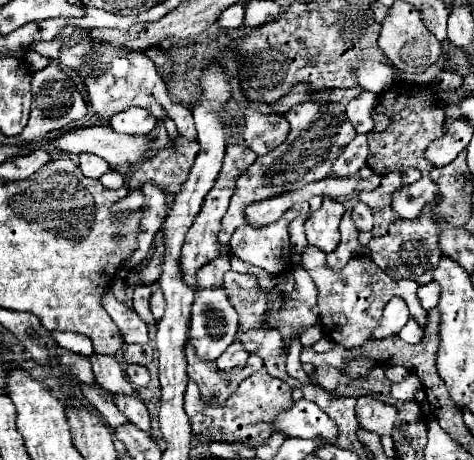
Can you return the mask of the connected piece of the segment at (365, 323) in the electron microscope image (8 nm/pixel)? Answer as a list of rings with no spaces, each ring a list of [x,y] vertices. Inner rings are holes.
[[[307,247],[303,253],[303,269],[311,275],[319,289],[319,315],[321,315],[321,325],[331,341],[343,347],[359,347],[371,337],[373,329],[379,325],[383,307],[393,299],[401,297],[409,311],[411,317],[417,321],[417,325],[425,331],[427,325],[427,311],[419,305],[417,299],[417,289],[419,285],[411,279],[405,281],[393,281],[383,269],[379,269],[371,257],[367,255],[355,255],[341,271],[333,271],[325,265],[325,253],[317,247]]]

